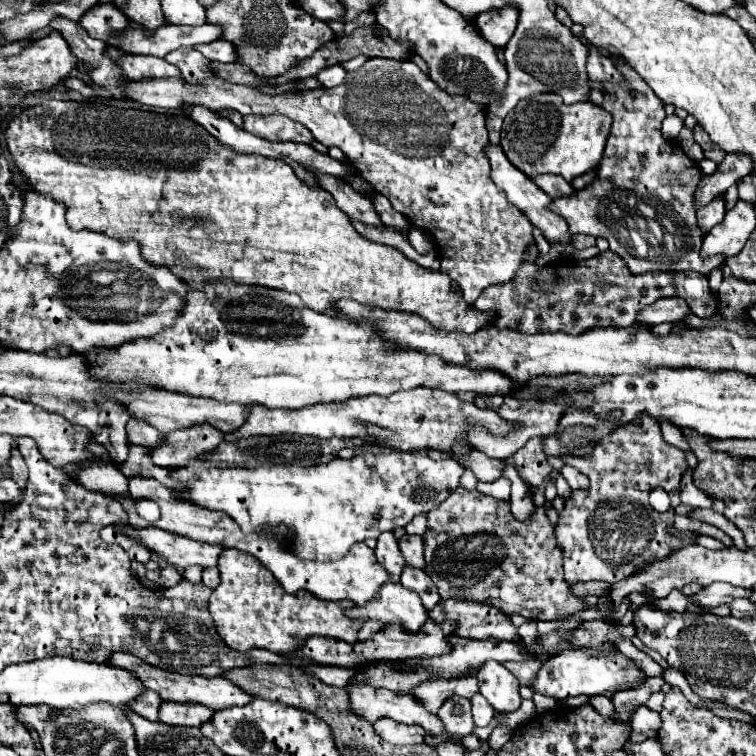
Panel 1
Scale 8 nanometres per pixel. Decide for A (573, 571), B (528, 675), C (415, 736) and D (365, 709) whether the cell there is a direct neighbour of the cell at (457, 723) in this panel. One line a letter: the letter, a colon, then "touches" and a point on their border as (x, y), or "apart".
A: apart
B: apart
C: apart
D: touches (442, 722)

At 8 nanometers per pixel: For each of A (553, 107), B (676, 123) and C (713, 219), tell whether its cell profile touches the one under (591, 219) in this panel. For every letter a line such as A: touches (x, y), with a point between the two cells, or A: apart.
A: touches (609, 134)
B: touches (662, 133)
C: touches (696, 223)

